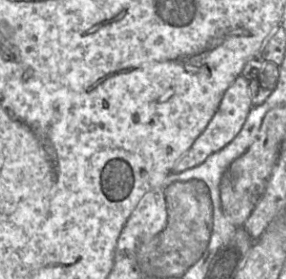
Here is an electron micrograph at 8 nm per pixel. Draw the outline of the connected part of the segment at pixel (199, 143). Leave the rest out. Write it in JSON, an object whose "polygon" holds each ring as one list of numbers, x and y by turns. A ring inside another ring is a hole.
{"polygon":[[240,75,230,84,224,92,213,117,195,139,190,149,177,161,172,172,178,173,200,165,210,155,227,146,238,135,253,106,248,80]]}

